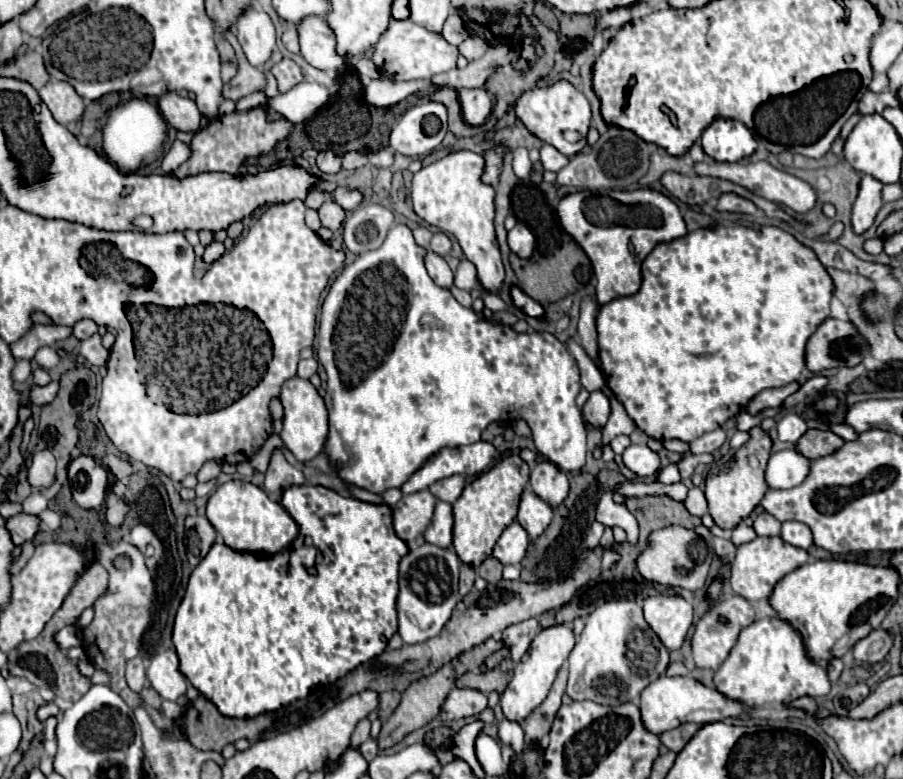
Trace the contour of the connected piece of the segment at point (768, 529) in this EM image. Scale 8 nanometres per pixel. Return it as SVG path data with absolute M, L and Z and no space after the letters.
M758 514L754 520L754 530L758 536L774 536L780 532L780 522L770 514Z

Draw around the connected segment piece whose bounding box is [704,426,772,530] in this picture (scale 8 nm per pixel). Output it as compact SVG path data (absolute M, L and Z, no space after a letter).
M756 426L750 430L750 442L746 442L734 460L734 466L726 472L720 472L716 476L708 474L706 478L706 500L708 500L708 512L714 520L716 526L724 528L724 530L734 530L744 518L748 518L756 506L760 504L762 496L766 494L768 486L764 480L764 472L766 472L766 462L770 456L770 438Z

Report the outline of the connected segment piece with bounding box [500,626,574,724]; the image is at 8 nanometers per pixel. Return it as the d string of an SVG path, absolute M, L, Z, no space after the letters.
M568 626L546 628L532 640L530 648L526 650L526 656L522 656L522 660L516 664L510 684L506 686L504 694L500 696L500 706L502 706L506 720L522 724L530 716L530 712L546 700L550 686L556 678L556 672L560 670L560 666L564 664L564 660L568 658L572 648L574 648L574 634Z

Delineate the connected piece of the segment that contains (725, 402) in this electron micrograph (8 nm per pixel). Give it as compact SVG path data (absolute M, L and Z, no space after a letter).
M718 226L714 230L710 228L694 230L672 242L658 244L650 252L650 256L642 262L642 274L644 274L642 288L634 296L612 300L600 308L598 318L596 318L598 354L600 354L600 366L602 366L602 374L606 378L608 388L624 404L628 416L636 422L636 426L656 440L678 438L682 442L692 442L704 432L716 430L728 418L740 414L758 392L796 382L800 378L800 372L806 368L804 364L806 340L822 324L822 320L830 316L832 280L826 274L826 268L822 268L822 264L818 262L818 258L814 256L810 248L802 246L794 236L786 234L784 230L772 228L772 226L766 226L760 230L746 228L746 226Z

